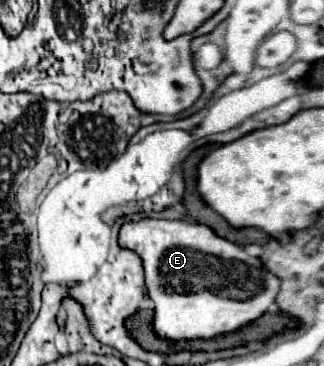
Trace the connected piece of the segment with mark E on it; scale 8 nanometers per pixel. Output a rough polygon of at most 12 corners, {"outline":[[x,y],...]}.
{"outline":[[187,220],[119,230],[161,340],[251,324],[279,278]]}

